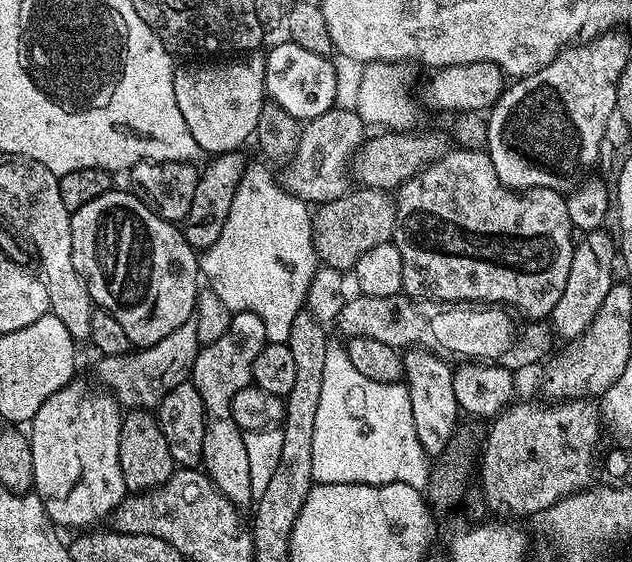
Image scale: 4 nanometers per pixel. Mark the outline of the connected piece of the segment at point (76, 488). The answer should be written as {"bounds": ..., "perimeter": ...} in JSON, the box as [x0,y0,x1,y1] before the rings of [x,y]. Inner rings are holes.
{"bounds":[29,383,129,531],"perimeter":[[[70,383],[48,397],[29,422],[29,440],[33,455],[33,491],[41,499],[49,519],[56,526],[87,531],[98,521],[106,522],[129,490],[119,466],[119,423],[121,409],[115,398],[103,393],[86,393],[77,383]]]}

